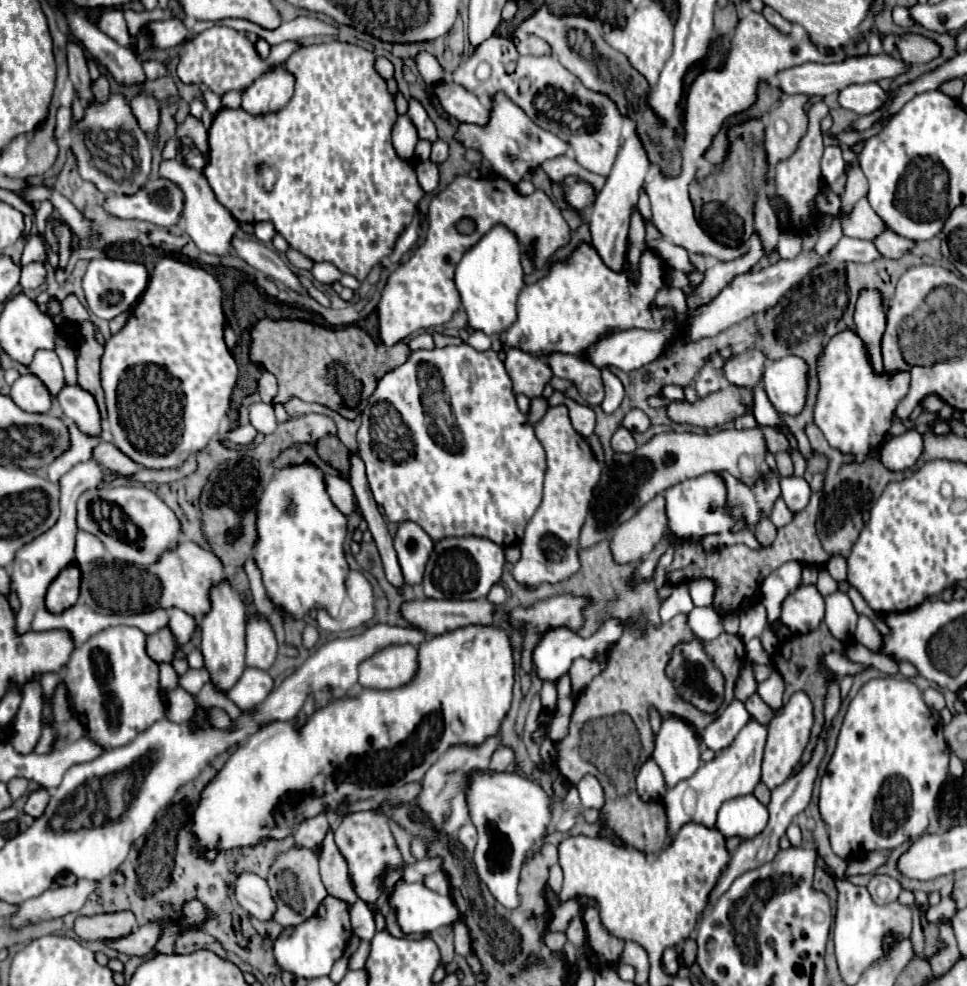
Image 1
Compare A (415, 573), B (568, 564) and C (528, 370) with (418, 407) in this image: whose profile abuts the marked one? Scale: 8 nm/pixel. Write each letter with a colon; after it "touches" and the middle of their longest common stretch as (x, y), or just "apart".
A: touches (419, 526)
B: touches (543, 480)
C: touches (509, 378)

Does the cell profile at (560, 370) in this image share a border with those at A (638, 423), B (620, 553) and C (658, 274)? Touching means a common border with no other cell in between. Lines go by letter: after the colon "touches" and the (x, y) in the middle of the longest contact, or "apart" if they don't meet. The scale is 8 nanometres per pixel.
A: apart
B: apart
C: touches (563, 354)

